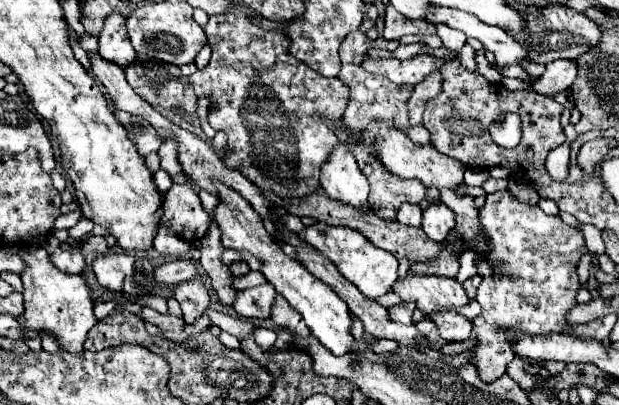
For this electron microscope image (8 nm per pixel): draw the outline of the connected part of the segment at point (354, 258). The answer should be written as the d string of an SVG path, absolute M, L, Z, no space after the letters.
M315 222L305 230L297 232L297 236L307 244L311 244L315 250L319 250L323 256L327 256L339 268L339 272L349 282L353 282L361 290L361 294L369 300L387 294L389 286L393 286L393 282L397 280L397 266L399 266L397 258L373 246L363 234L359 234L349 226L329 226L325 222Z

